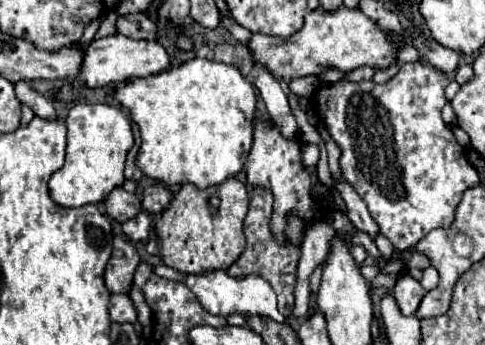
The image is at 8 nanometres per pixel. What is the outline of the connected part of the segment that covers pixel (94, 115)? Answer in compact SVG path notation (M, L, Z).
M76 103L66 117L68 127L68 147L66 147L66 163L60 171L56 171L50 179L50 197L62 207L82 207L86 203L100 203L106 195L124 183L124 163L128 149L134 145L134 135L128 117L124 117L118 105L108 103Z

